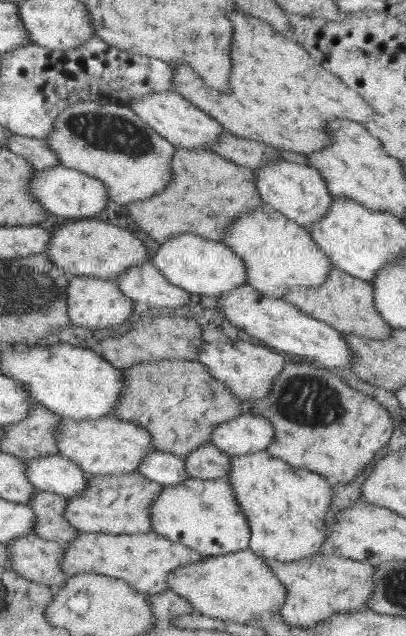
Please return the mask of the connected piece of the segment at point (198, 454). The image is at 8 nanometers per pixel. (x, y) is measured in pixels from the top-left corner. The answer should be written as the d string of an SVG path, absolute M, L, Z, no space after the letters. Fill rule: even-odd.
M205 443L192 451L185 459L185 469L191 478L226 479L232 459L211 443Z

